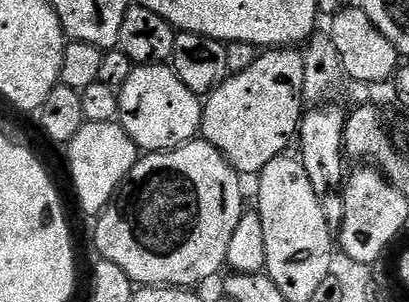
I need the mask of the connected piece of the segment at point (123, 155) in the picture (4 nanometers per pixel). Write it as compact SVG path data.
M86 122L75 134L73 141L67 146L69 152L69 172L73 175L73 188L77 191L77 200L81 203L81 208L90 218L96 217L105 211L110 204L114 203L117 187L124 185L129 179L131 170L139 159L139 149L137 143L132 140L117 122Z

